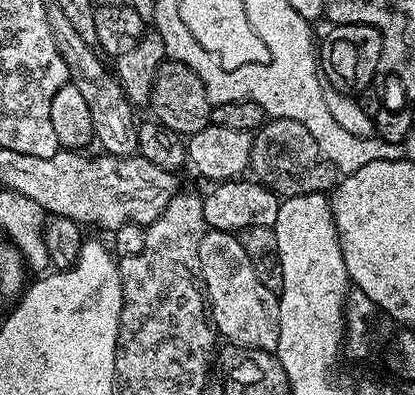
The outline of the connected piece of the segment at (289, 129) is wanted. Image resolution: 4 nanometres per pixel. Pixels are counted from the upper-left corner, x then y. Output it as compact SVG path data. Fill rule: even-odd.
M269 118L252 136L248 161L250 175L255 182L269 187L281 197L328 193L338 182L338 172L332 162L318 149L318 141L298 121Z

